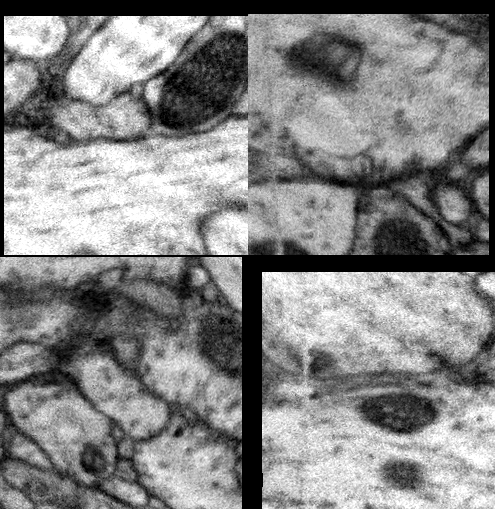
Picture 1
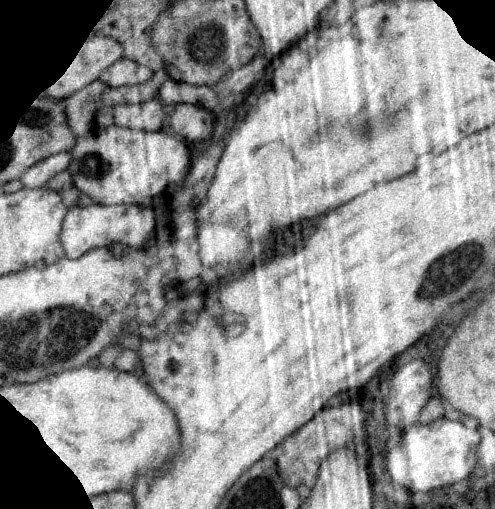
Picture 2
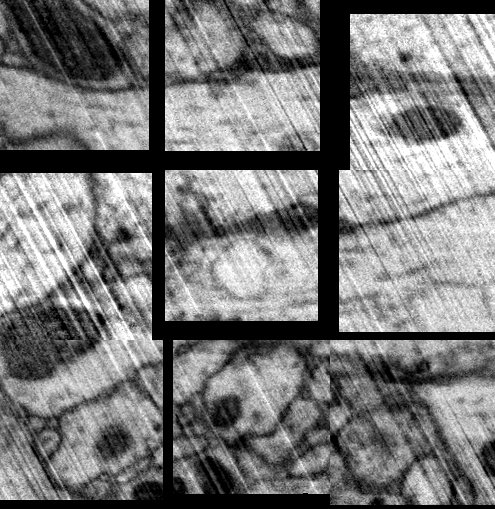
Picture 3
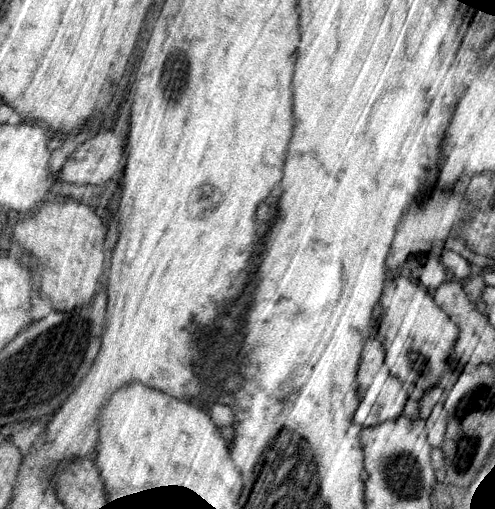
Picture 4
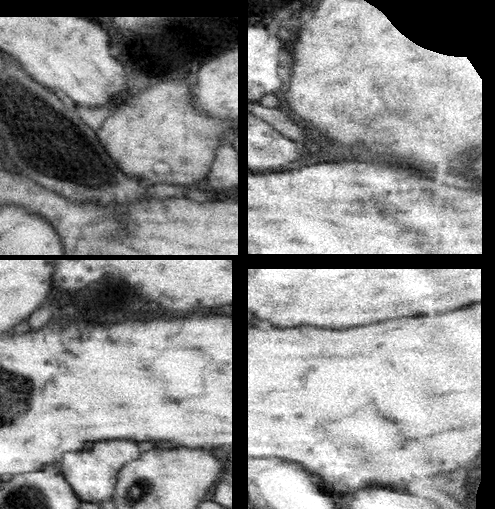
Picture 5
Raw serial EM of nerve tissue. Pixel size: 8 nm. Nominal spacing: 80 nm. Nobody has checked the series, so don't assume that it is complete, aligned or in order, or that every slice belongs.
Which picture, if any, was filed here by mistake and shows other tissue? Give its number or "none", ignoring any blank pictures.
none

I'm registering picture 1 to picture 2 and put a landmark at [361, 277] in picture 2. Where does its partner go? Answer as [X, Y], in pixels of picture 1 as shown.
[466, 469]

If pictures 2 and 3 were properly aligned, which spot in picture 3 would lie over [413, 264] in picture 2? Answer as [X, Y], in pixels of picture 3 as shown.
[398, 156]

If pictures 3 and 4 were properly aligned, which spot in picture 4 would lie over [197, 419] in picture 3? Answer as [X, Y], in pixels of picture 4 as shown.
[417, 400]

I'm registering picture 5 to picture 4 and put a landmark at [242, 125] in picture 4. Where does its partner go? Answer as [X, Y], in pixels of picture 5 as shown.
[326, 284]

